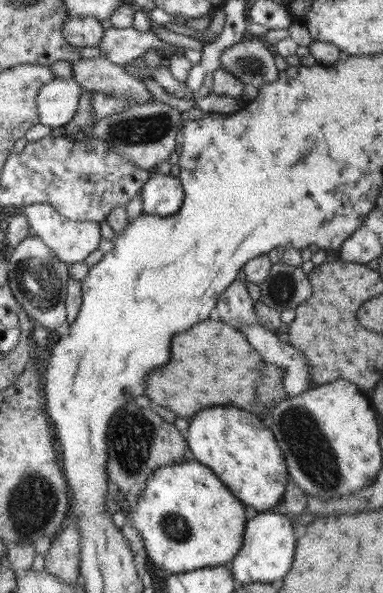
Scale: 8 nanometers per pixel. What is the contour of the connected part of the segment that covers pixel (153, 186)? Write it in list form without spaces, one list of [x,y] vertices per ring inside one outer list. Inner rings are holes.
[[[161,170],[150,174],[140,195],[144,203],[142,213],[165,217],[179,211],[184,189],[179,177],[172,176],[167,170]]]

